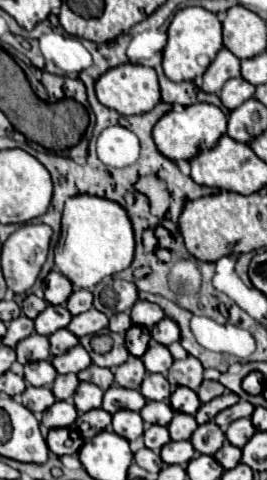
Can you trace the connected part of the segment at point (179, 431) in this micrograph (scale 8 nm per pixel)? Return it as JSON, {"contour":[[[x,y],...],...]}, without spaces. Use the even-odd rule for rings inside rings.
{"contour":[[[175,412],[173,420],[167,426],[167,430],[171,434],[171,440],[189,440],[193,436],[195,428],[197,428],[197,422],[195,422],[193,416],[177,414],[177,412]]]}

